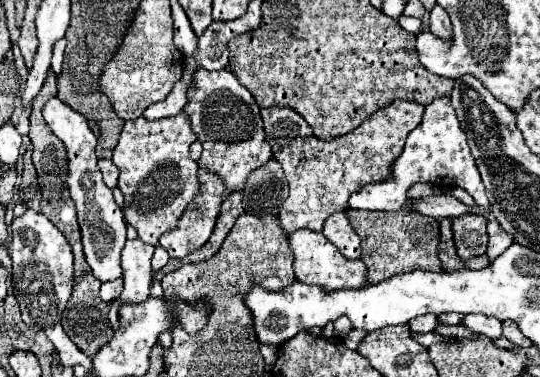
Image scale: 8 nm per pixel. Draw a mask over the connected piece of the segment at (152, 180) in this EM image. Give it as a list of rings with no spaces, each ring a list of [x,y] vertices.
[[[186,113],[174,117],[148,121],[138,117],[126,121],[122,137],[114,149],[114,165],[120,167],[118,187],[124,193],[124,217],[126,223],[138,231],[138,237],[150,245],[158,245],[158,239],[178,225],[178,219],[186,207],[200,193],[198,163],[190,159],[188,147],[196,141],[190,129]]]

